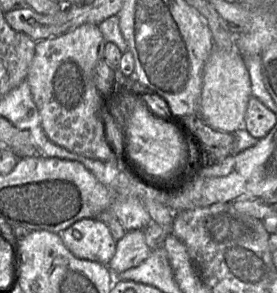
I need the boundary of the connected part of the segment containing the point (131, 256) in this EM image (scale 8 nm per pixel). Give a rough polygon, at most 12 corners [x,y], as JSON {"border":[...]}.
{"border":[[144,229],[117,241],[107,266],[119,275],[138,266],[151,251]]}

